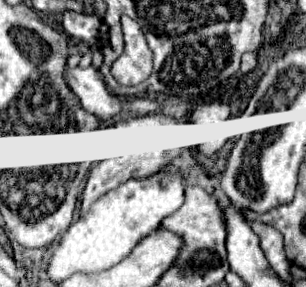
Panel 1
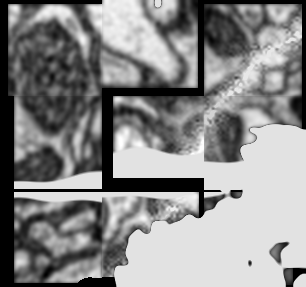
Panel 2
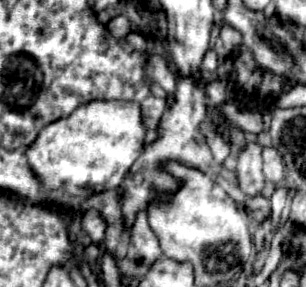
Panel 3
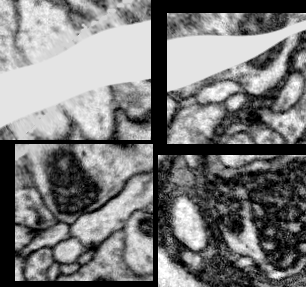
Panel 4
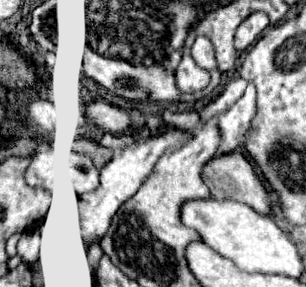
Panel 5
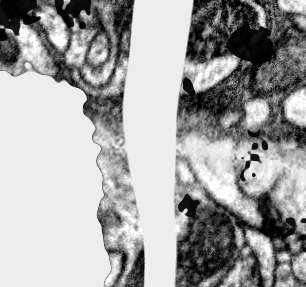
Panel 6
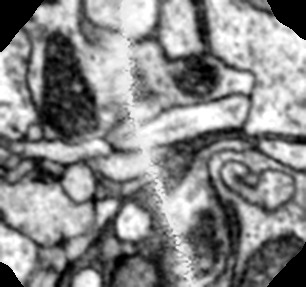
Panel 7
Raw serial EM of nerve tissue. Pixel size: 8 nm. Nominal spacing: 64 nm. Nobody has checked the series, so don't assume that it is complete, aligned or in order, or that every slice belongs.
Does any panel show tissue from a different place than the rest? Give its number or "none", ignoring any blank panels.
3

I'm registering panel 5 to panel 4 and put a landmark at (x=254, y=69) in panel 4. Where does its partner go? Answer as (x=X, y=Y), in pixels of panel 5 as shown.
(x=265, y=69)

